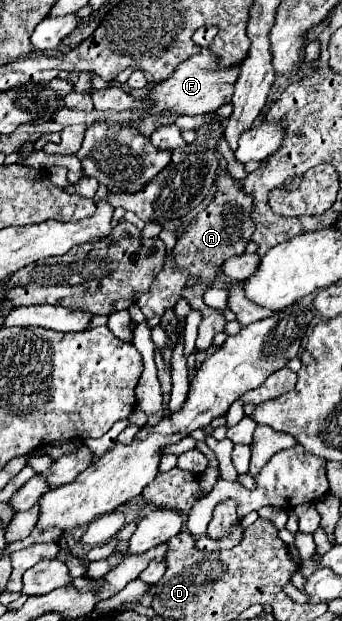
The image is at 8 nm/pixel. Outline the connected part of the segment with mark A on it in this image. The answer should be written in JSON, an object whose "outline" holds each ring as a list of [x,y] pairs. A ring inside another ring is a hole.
{"outline":[[[219,171],[215,189],[217,191],[215,191],[215,197],[211,199],[211,203],[187,227],[183,227],[183,231],[173,247],[173,257],[165,257],[163,269],[153,279],[149,291],[137,299],[137,305],[141,307],[141,311],[147,319],[153,315],[163,317],[163,313],[167,309],[175,309],[175,303],[179,299],[187,299],[191,309],[201,311],[201,317],[203,317],[199,323],[197,349],[207,349],[211,345],[213,335],[223,331],[225,323],[227,323],[219,311],[215,311],[203,303],[203,293],[209,287],[213,287],[213,281],[215,281],[217,273],[221,271],[225,259],[245,253],[245,247],[249,245],[251,235],[255,231],[255,223],[251,217],[253,197],[247,191],[243,191],[241,181],[237,181],[229,171]],[[189,277],[197,279],[197,283],[191,287],[187,285]]]}

